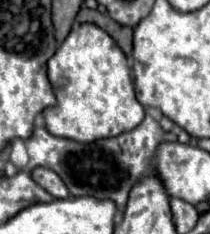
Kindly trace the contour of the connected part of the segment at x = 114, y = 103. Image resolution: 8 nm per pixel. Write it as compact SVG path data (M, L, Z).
M82 23L78 29L70 31L48 61L48 79L58 103L46 107L42 115L46 129L56 137L92 143L130 131L144 119L144 107L134 95L126 55L116 41L94 23Z

